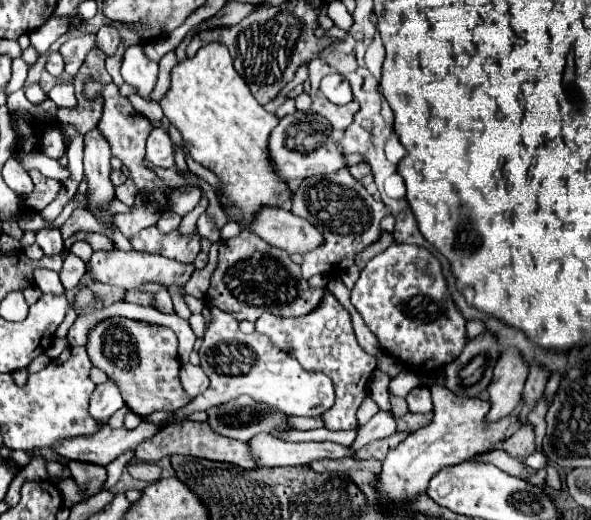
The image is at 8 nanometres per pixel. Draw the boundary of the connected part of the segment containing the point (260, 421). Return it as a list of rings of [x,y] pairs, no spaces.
[[[239,397],[223,407],[209,409],[207,415],[209,415],[207,423],[215,433],[245,443],[259,433],[273,435],[273,431],[291,429],[287,425],[285,413],[279,413],[277,409],[267,409],[263,405],[257,411],[257,403],[251,401],[251,397]]]

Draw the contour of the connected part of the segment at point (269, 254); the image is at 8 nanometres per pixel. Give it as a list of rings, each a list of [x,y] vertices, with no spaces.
[[[241,231],[237,237],[219,243],[219,265],[211,275],[211,287],[207,301],[217,305],[225,313],[233,313],[239,321],[257,321],[265,311],[279,317],[301,317],[311,313],[323,299],[325,289],[309,291],[307,279],[299,273],[299,265],[291,261],[289,253],[267,245],[261,237]]]

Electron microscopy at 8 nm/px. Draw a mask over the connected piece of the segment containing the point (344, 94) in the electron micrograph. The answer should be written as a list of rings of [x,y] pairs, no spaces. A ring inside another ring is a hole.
[[[327,75],[321,81],[321,91],[323,95],[335,103],[335,105],[347,105],[353,101],[353,93],[351,93],[351,85],[343,75]]]

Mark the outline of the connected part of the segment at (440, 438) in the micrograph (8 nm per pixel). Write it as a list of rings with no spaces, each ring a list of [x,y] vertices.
[[[431,383],[429,391],[433,399],[435,419],[427,427],[411,433],[383,461],[383,471],[379,475],[377,489],[393,501],[403,501],[419,493],[425,493],[427,483],[437,471],[449,465],[465,463],[477,455],[491,451],[497,443],[505,441],[509,437],[509,429],[519,423],[515,413],[489,423],[487,413],[491,409],[491,403],[487,399],[455,395],[439,383]]]

